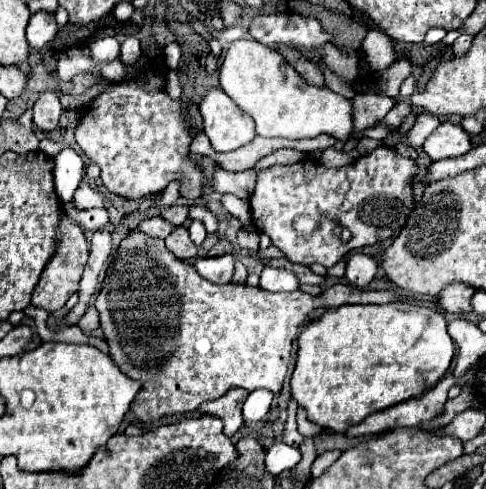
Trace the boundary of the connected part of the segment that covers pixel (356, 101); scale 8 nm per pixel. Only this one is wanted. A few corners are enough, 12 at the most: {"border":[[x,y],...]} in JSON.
{"border":[[384,94],[354,95],[354,131],[376,125],[394,107]]}

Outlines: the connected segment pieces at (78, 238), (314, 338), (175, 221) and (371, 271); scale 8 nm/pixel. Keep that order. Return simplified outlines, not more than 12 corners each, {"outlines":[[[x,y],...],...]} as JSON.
{"outlines":[[[62,215],[60,247],[32,305],[48,313],[78,291],[88,261],[82,229]],[[342,305],[300,333],[292,397],[344,433],[444,377],[434,307]],[[184,205],[164,207],[158,213],[172,225],[182,225],[188,219]],[[356,253],[346,263],[346,279],[366,287],[378,271],[376,259]]]}

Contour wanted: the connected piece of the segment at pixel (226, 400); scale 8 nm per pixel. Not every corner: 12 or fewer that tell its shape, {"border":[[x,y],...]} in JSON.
{"border":[[232,387],[220,399],[202,403],[200,411],[224,419],[232,437],[242,425],[248,391]]}

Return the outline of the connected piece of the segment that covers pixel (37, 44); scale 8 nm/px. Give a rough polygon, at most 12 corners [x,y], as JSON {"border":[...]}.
{"border":[[48,11],[30,17],[26,39],[32,49],[54,39],[58,27]]}

